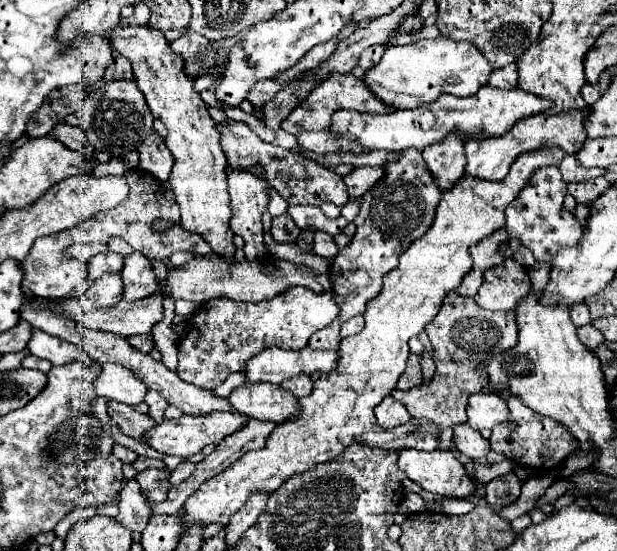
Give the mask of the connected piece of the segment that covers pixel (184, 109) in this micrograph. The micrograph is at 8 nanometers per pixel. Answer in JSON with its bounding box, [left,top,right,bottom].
[107,25,235,259]

